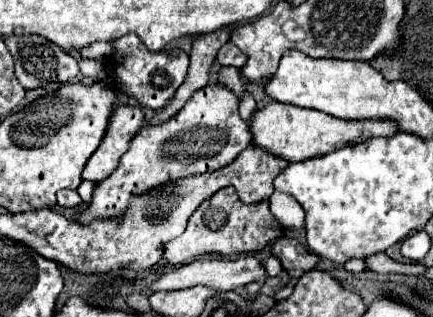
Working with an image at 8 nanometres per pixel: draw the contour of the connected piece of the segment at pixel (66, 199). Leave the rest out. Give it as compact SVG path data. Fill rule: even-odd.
M61 191L61 193L57 193L57 203L59 203L61 207L77 207L77 205L81 205L83 201L81 201L81 197L77 195L77 191Z

